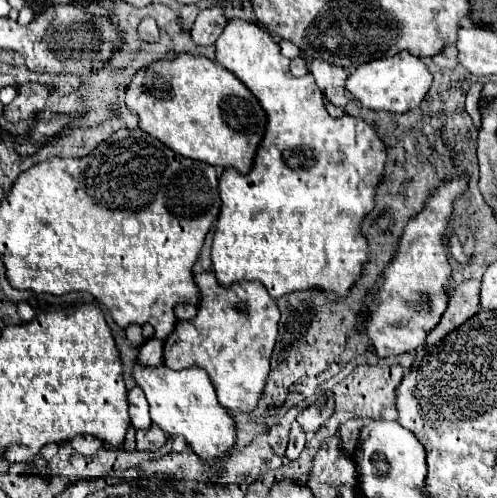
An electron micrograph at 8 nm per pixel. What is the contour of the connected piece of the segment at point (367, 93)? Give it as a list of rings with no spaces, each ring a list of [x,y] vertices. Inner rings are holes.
[[[400,52],[392,58],[380,58],[358,66],[356,72],[350,74],[350,78],[346,80],[346,90],[366,108],[388,110],[388,112],[408,112],[424,100],[430,84],[432,84],[432,74],[426,68],[426,64],[412,54]]]

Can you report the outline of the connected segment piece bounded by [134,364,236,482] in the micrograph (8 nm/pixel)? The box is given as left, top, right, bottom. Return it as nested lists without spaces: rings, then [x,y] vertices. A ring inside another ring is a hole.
[[[136,364],[134,380],[142,386],[150,404],[150,418],[168,436],[184,436],[190,450],[208,468],[208,480],[216,482],[222,474],[220,462],[230,454],[236,444],[236,422],[228,410],[218,402],[216,390],[202,368],[170,370],[168,366],[142,368]]]

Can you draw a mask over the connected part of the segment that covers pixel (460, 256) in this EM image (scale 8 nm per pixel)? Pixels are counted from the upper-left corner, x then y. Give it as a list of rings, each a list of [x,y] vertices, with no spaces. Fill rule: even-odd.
[[[455,234],[449,239],[449,249],[454,258],[461,264],[467,264],[469,262],[470,259],[464,254],[461,243]]]

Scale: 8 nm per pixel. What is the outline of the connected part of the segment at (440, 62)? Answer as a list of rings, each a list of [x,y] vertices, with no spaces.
[[[454,44],[446,46],[446,50],[442,50],[442,54],[436,54],[436,56],[434,56],[434,62],[436,62],[436,66],[440,66],[440,68],[456,68],[456,66],[458,66],[456,46],[454,46]]]

